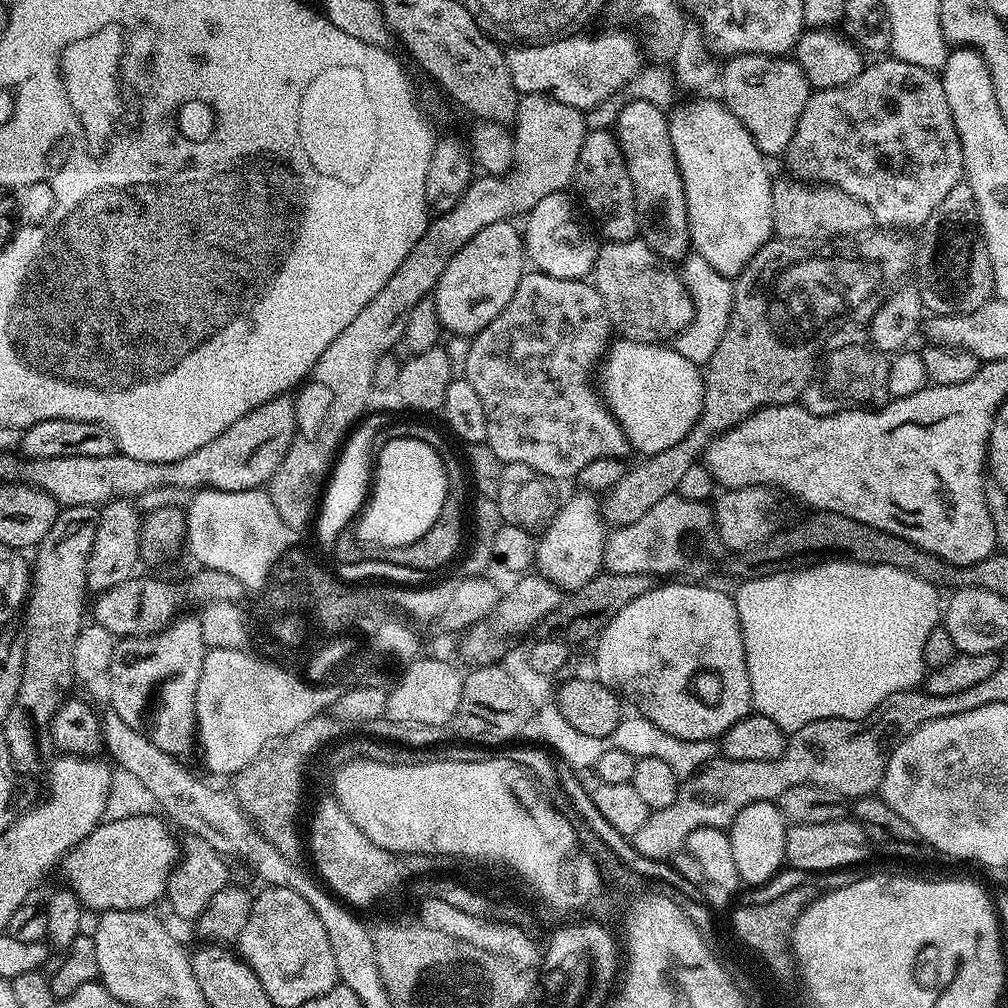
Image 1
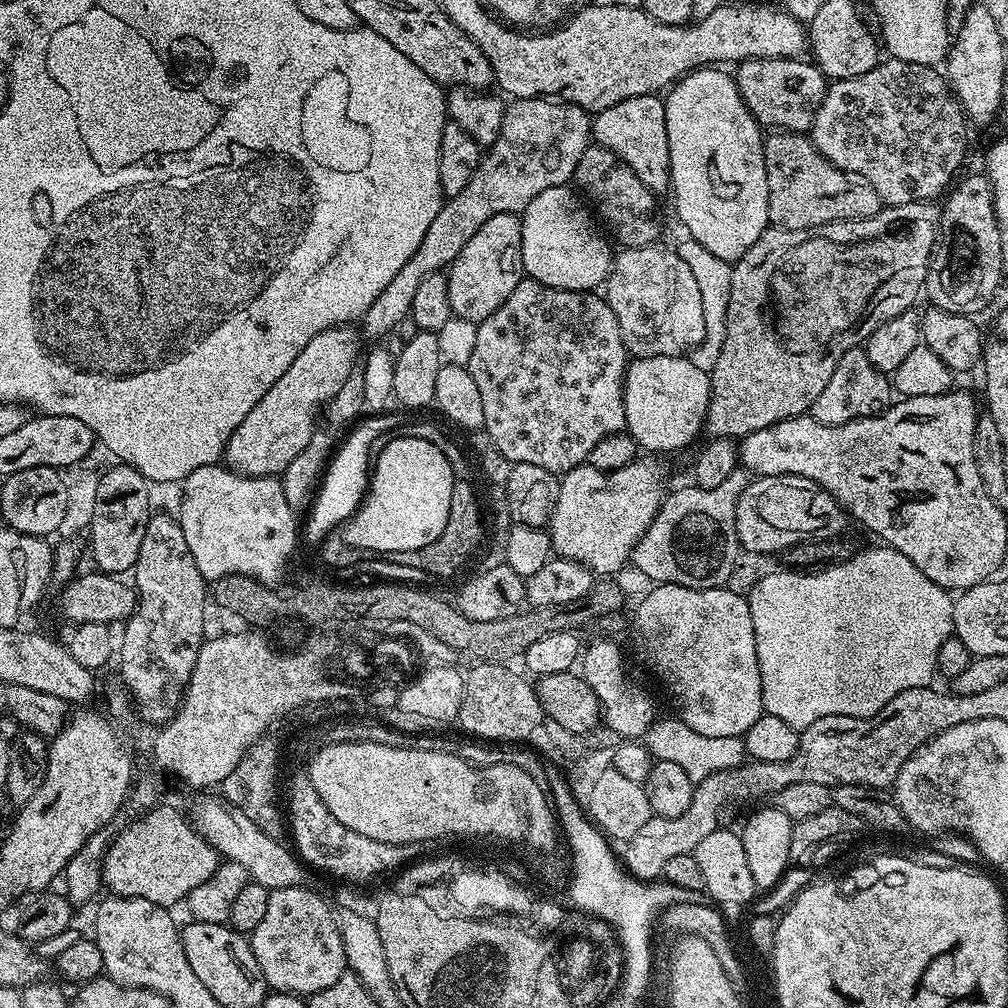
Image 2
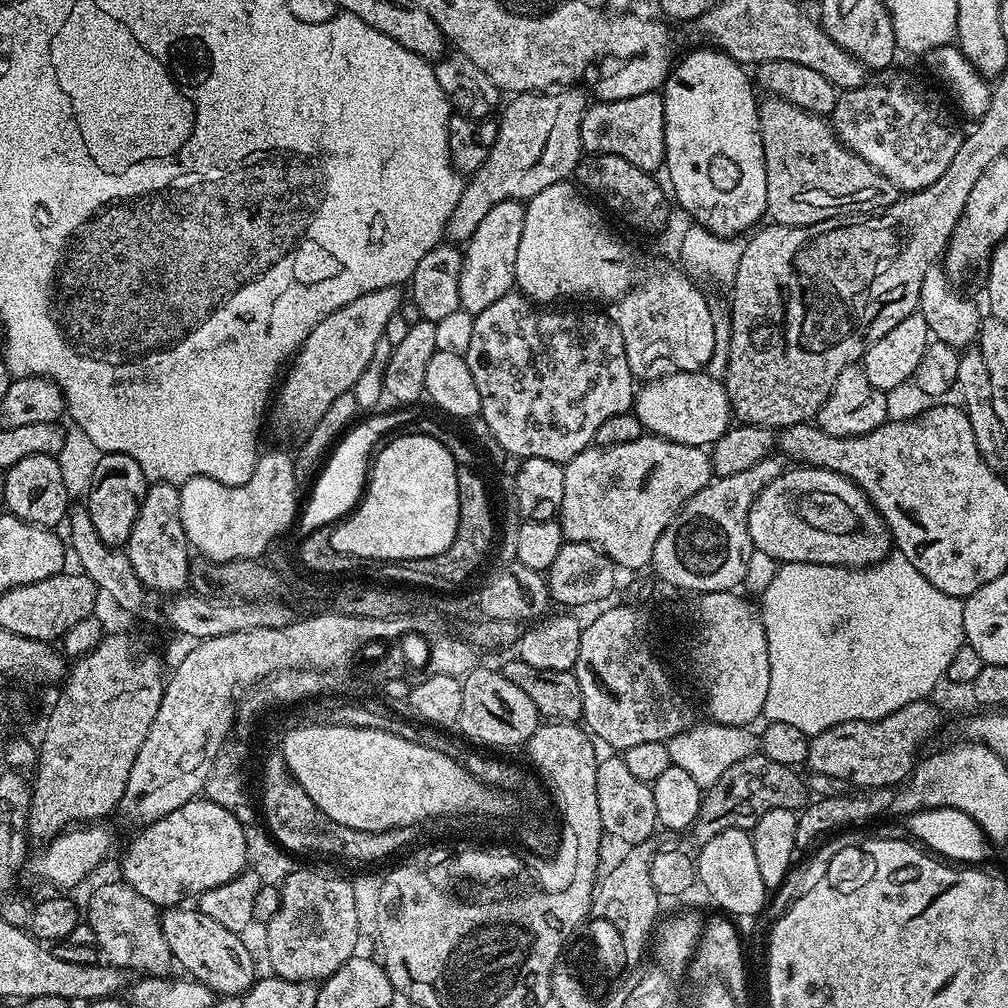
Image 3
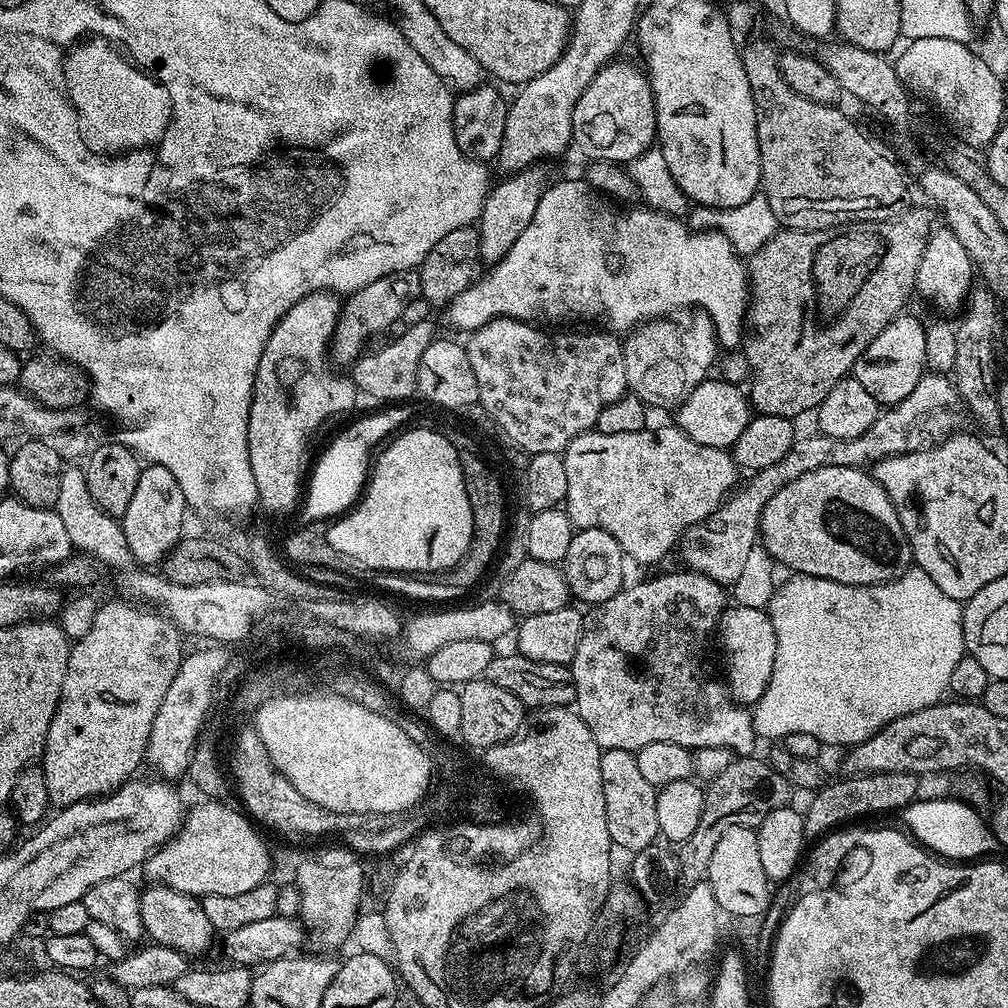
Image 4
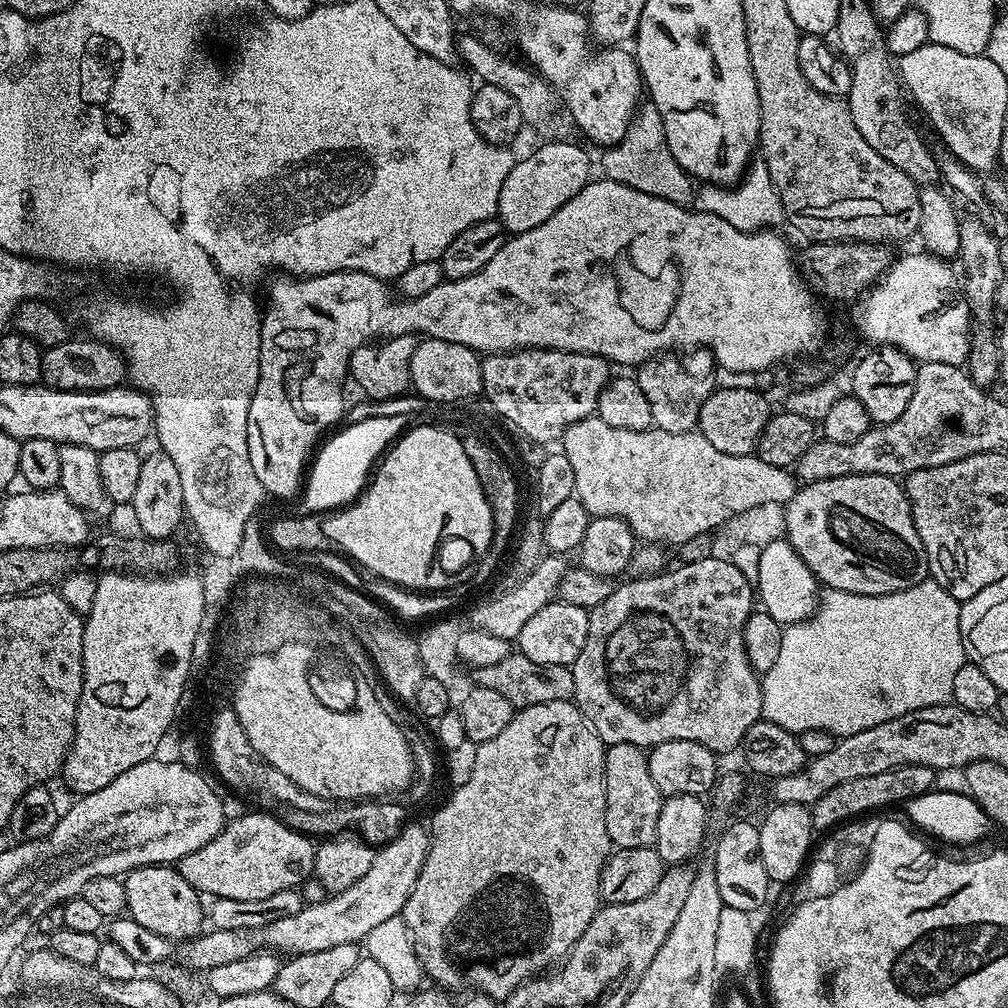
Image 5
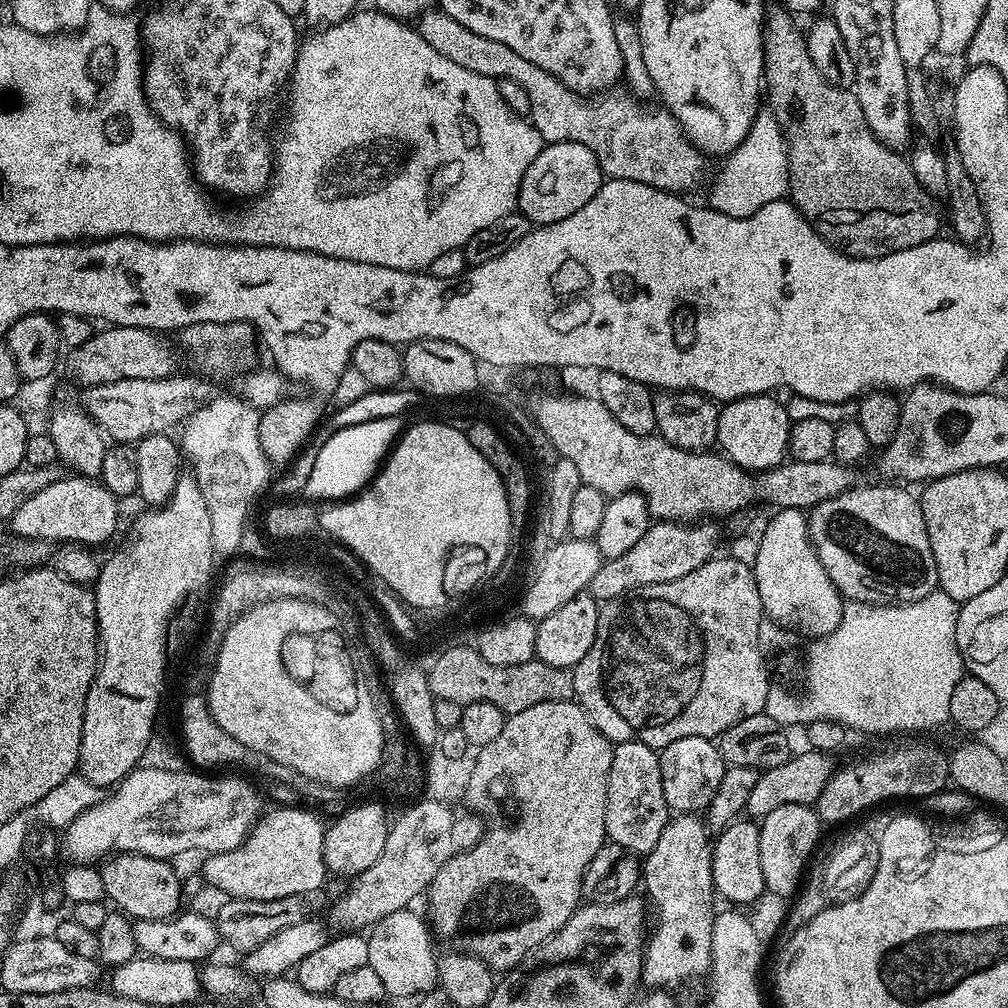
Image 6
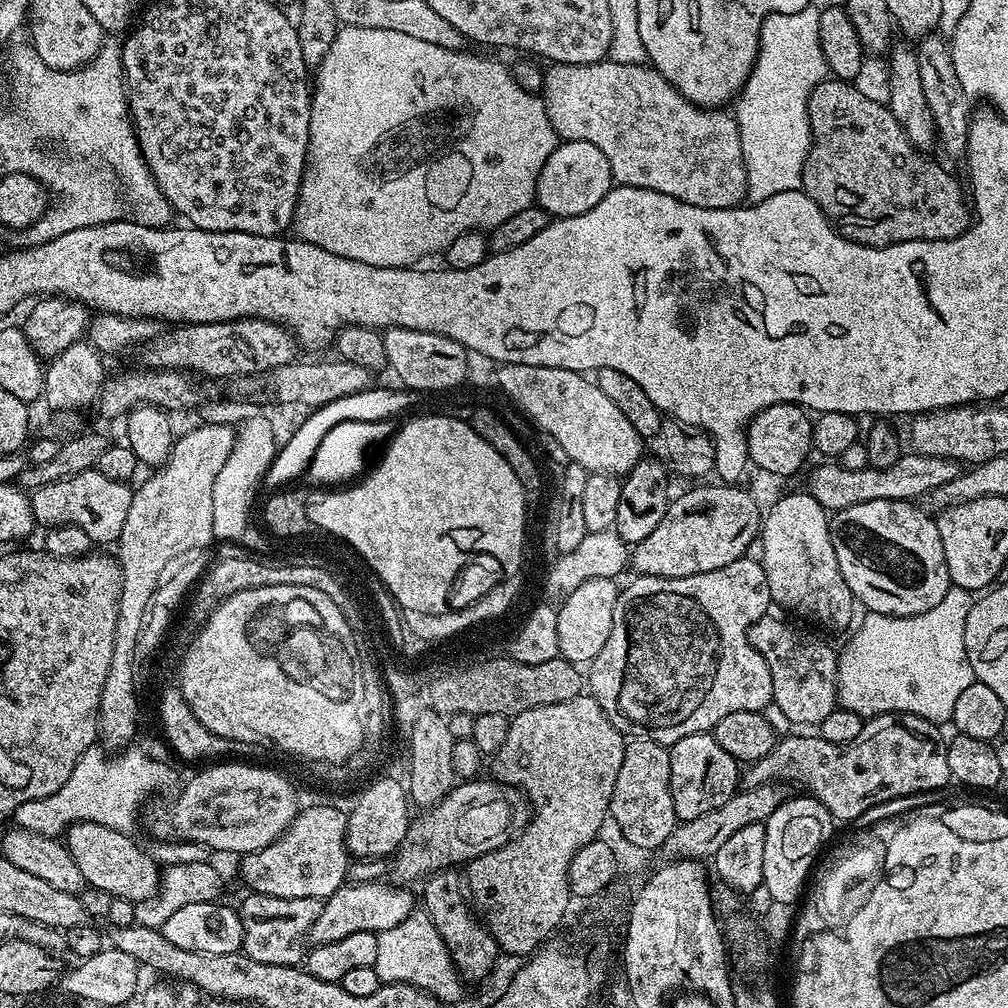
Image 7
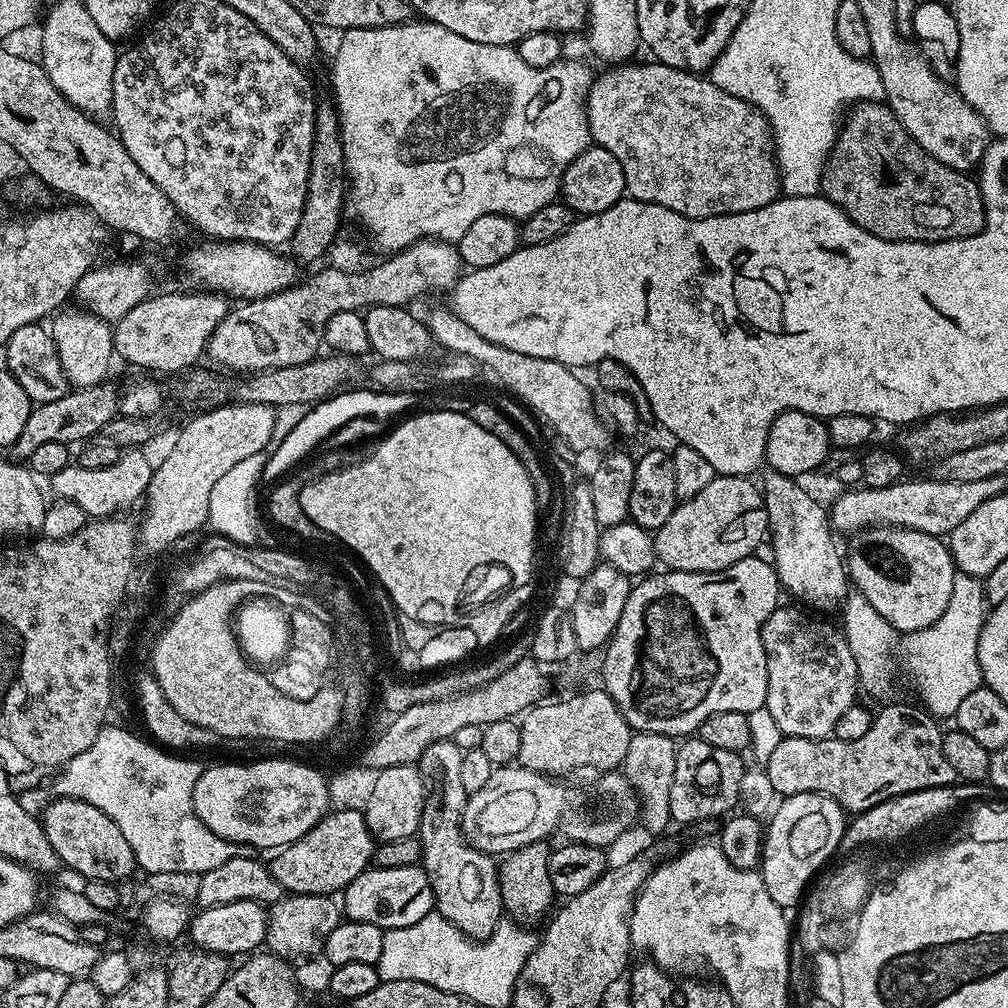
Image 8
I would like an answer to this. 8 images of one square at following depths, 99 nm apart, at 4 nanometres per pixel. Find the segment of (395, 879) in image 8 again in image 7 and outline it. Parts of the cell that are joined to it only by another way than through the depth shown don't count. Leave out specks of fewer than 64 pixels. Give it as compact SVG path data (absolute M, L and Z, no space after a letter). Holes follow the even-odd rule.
M345 882L334 894L330 894L320 905L320 917L310 926L307 943L315 946L338 939L347 938L350 934L370 931L374 933L390 930L402 922L417 907L418 900L408 893L404 886L392 884L352 884Z

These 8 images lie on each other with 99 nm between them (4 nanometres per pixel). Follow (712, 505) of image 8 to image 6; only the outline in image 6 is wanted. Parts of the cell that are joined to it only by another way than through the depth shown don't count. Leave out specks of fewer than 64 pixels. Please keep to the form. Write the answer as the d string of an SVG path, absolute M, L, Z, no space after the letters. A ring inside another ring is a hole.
M705 518L699 522L653 522L646 534L638 538L635 546L630 546L626 554L618 558L604 560L598 574L594 574L590 594L597 602L617 600L629 592L637 592L642 586L654 586L658 582L674 582L674 578L686 578L690 570L698 570L708 560L717 555L720 544L719 523Z

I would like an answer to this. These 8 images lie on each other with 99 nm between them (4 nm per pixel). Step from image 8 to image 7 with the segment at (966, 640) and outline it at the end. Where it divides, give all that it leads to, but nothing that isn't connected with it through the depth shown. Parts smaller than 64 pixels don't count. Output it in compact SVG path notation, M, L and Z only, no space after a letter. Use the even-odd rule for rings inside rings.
M952 586L938 606L922 614L887 616L868 612L860 629L849 638L844 652L842 648L836 662L836 699L839 707L865 718L887 712L905 712L918 714L937 726L947 725L962 690L974 682L972 667L966 660L966 614L970 614L973 603L973 593Z

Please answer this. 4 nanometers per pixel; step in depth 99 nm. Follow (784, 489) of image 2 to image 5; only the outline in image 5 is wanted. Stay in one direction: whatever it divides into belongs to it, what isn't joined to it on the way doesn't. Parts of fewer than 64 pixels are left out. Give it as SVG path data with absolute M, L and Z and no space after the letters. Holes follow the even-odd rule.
M866 474L865 476L847 476L846 478L826 478L822 482L797 487L794 498L784 505L784 510L785 530L783 535L825 589L833 588L834 590L846 590L850 594L881 596L882 594L894 594L898 590L906 590L910 586L921 584L922 581L929 579L926 550L922 546L922 538L918 538L918 530L914 530L912 507L907 494L904 492L904 485L897 477Z

